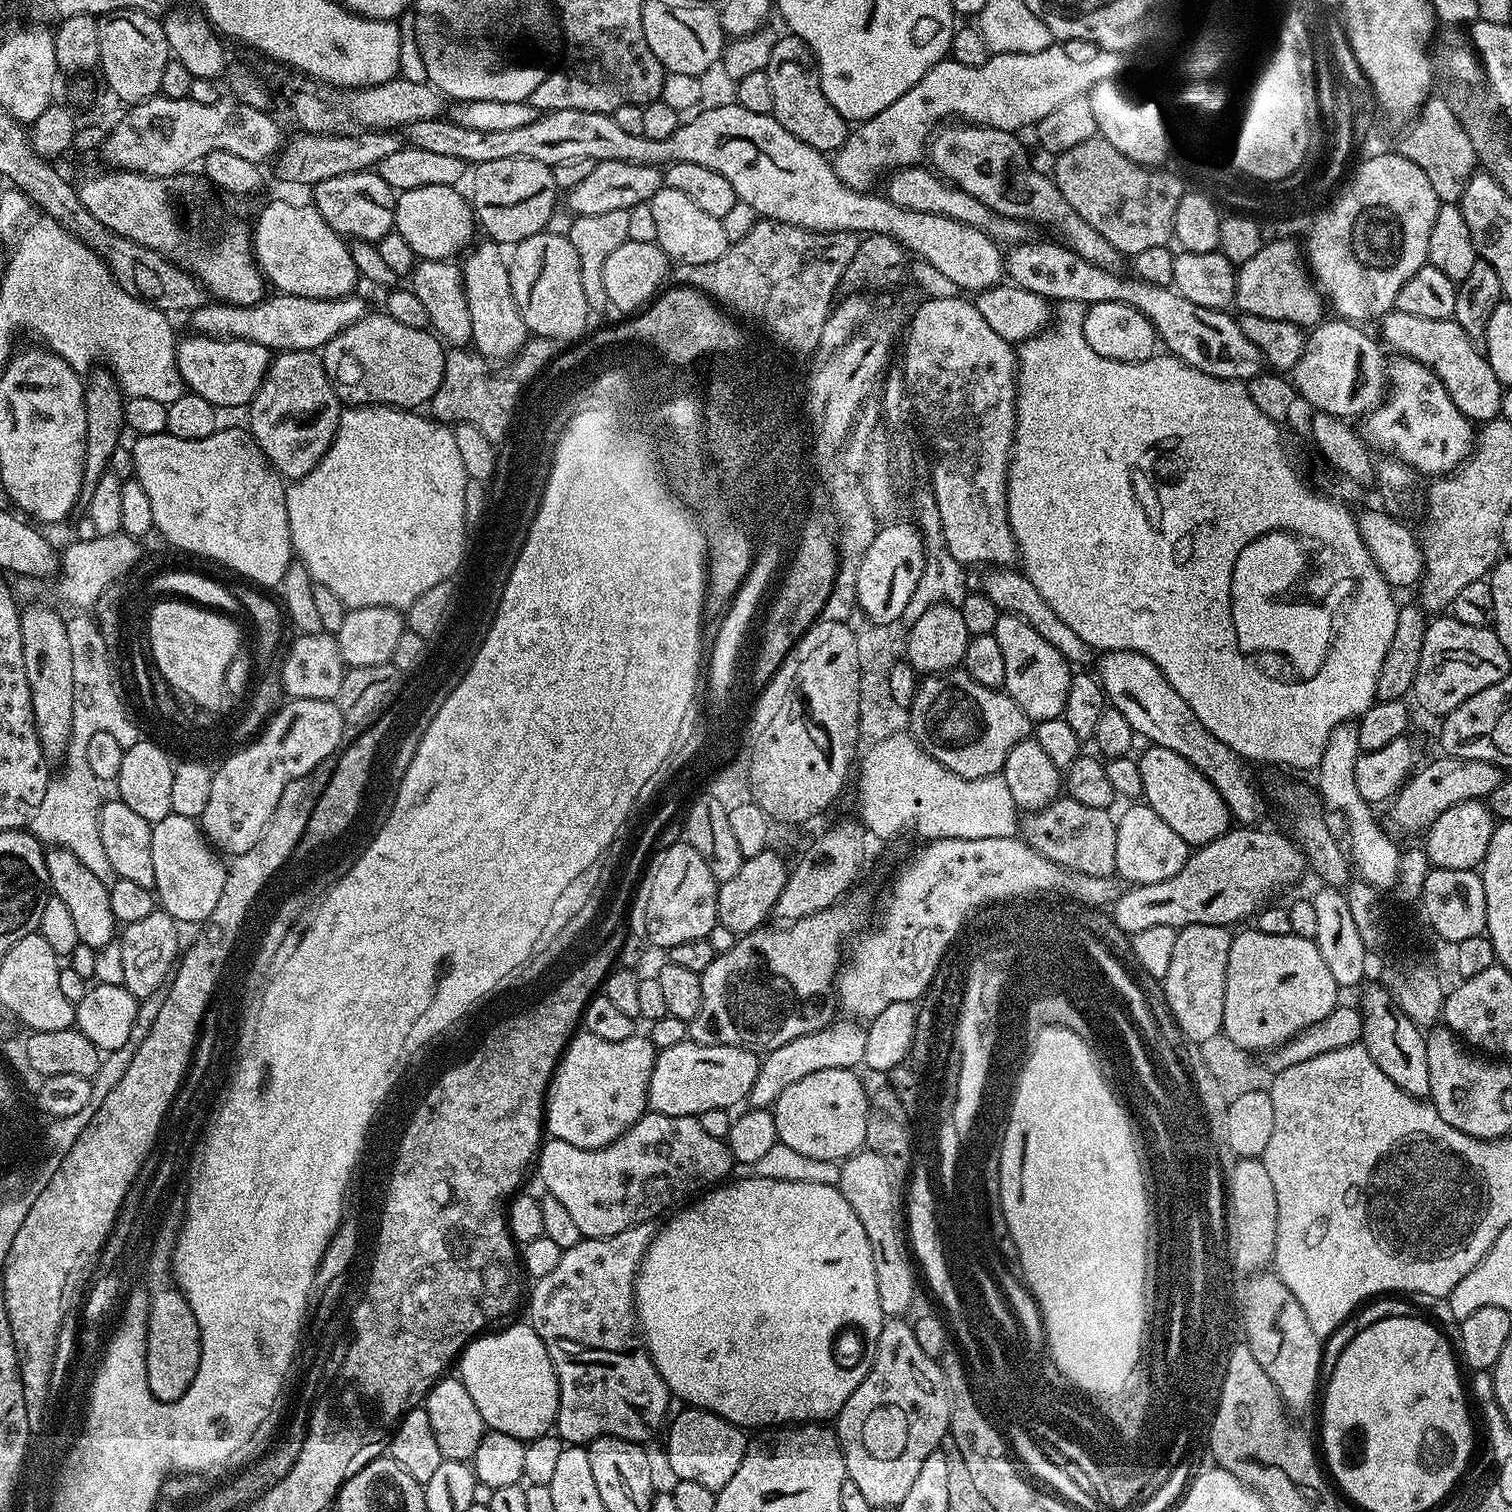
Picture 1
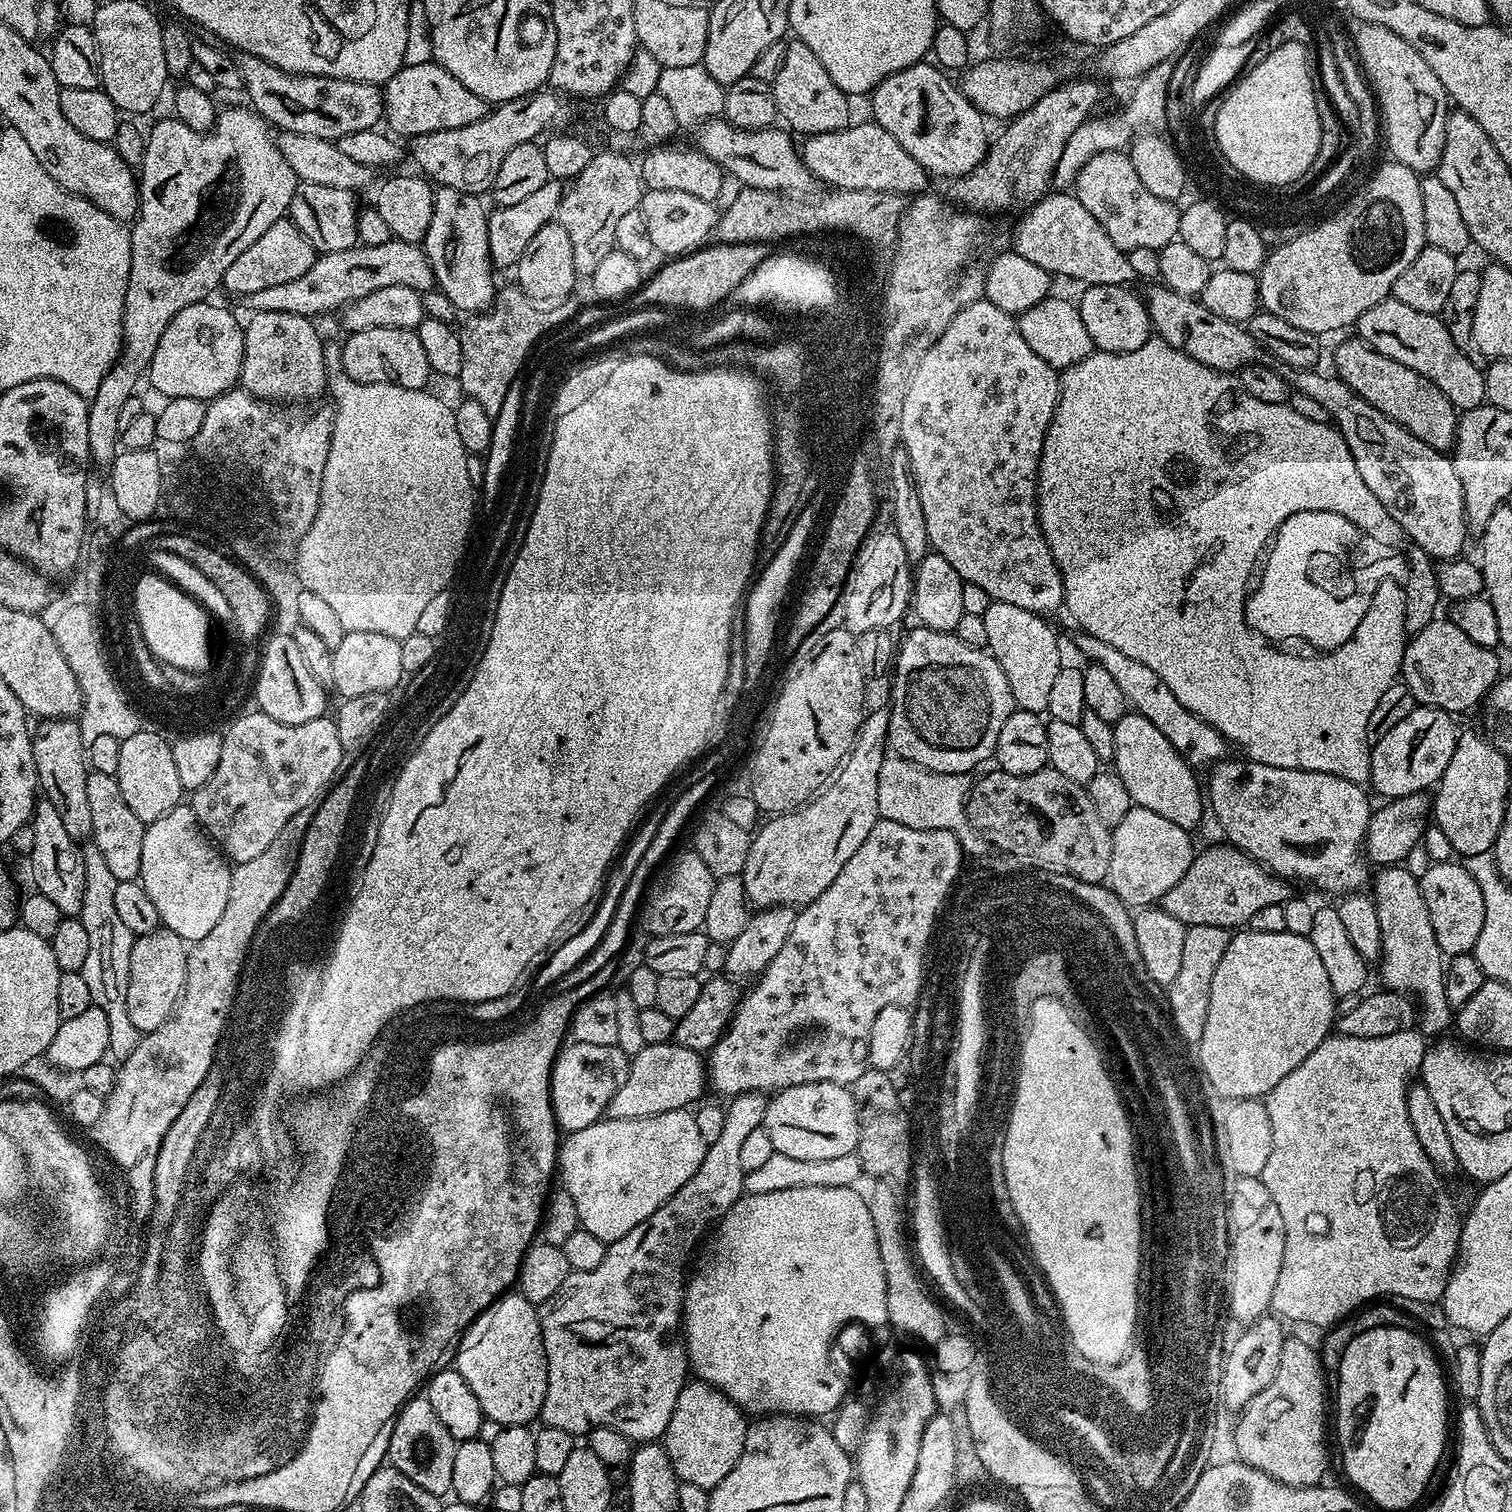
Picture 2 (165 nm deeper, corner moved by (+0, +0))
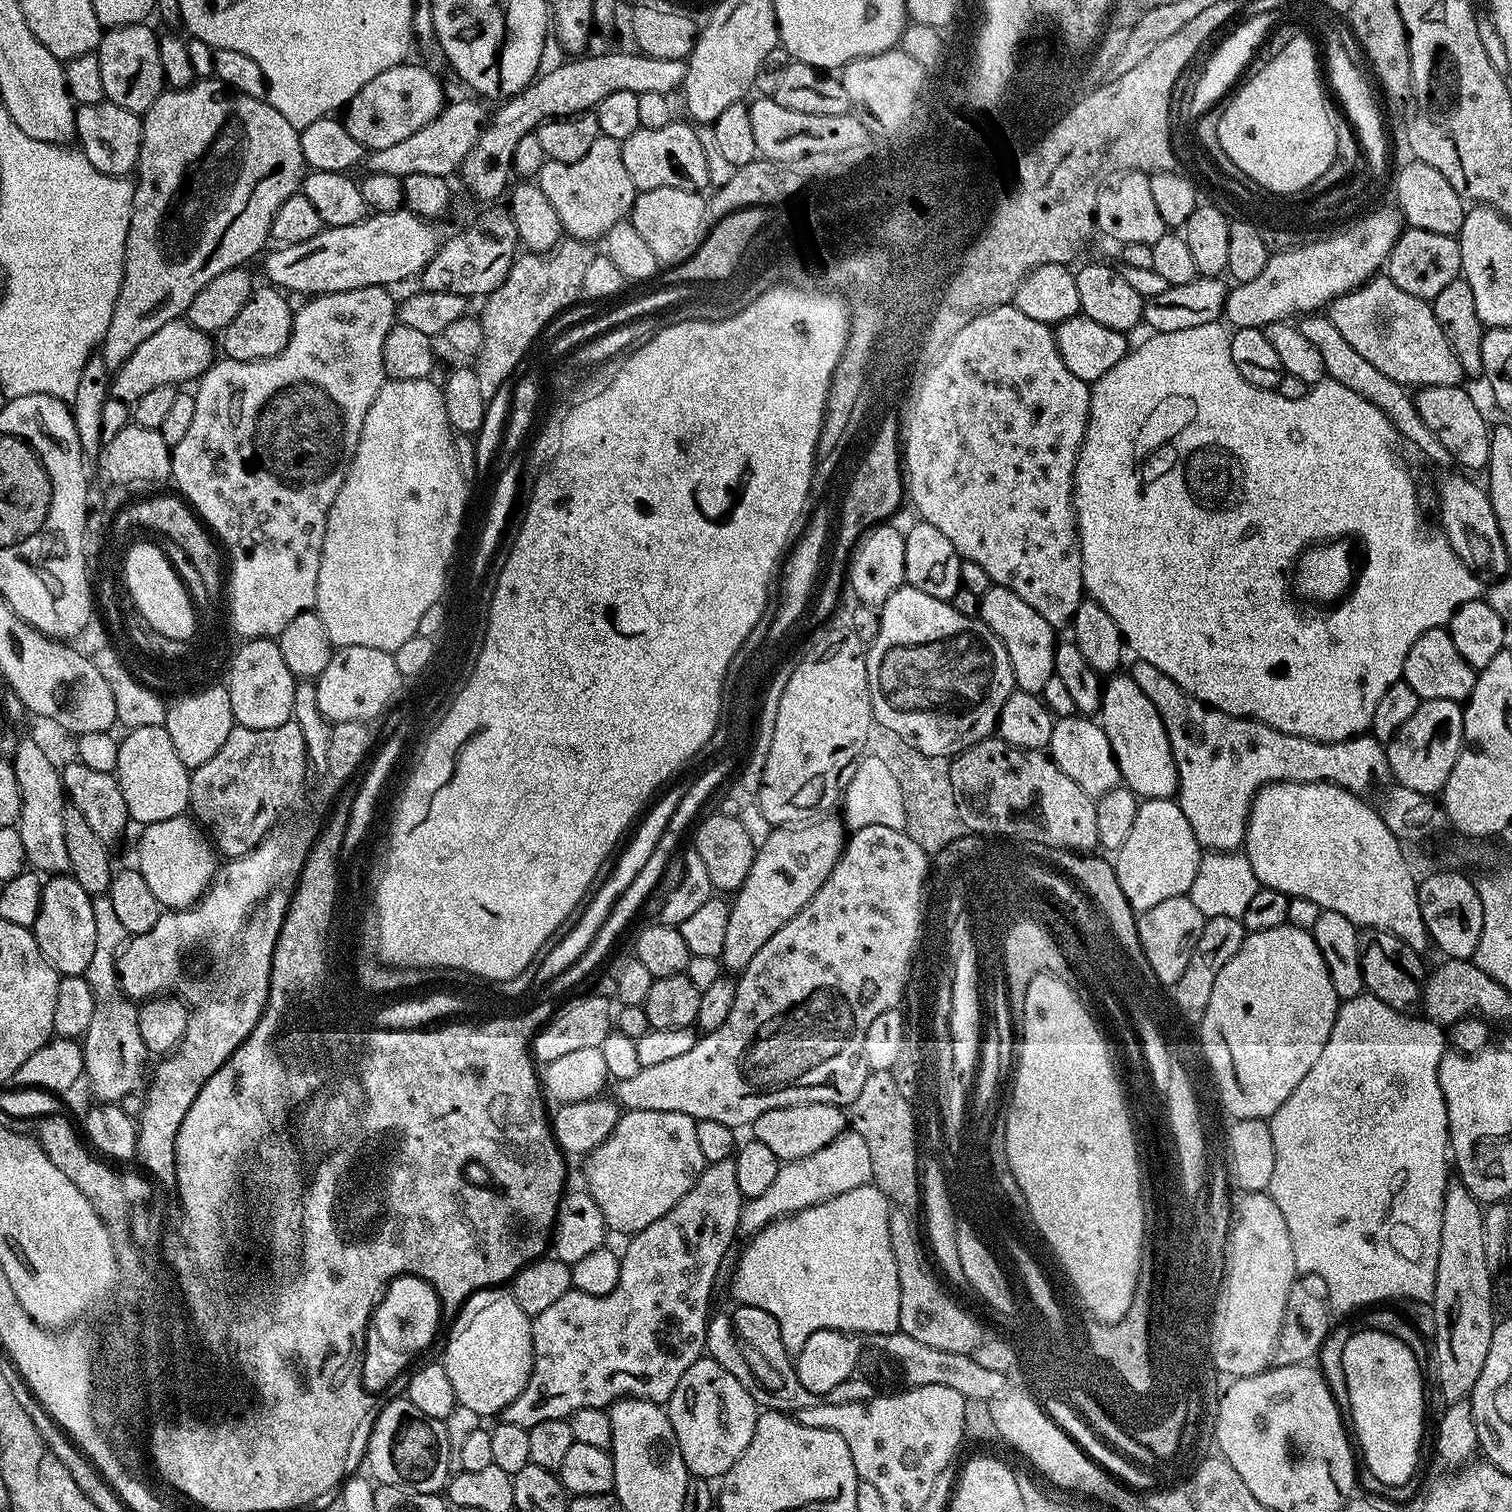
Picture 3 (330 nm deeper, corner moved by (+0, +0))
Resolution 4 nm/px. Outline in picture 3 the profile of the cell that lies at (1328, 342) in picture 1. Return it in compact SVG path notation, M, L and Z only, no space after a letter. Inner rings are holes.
M1430 386L1415 393L1417 412L1425 420L1434 437L1453 454L1455 463L1461 468L1487 469L1490 458L1490 424L1484 421L1476 400L1464 386Z

